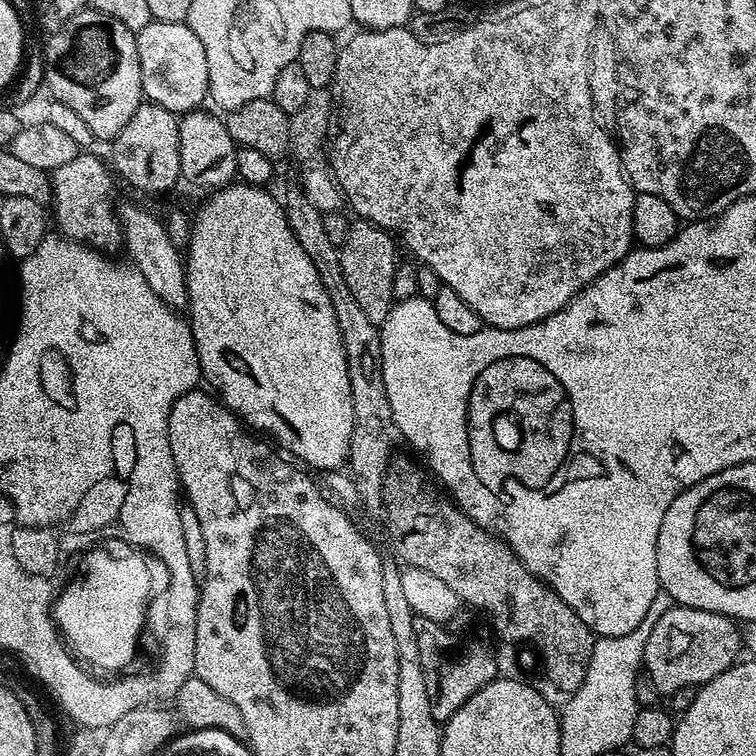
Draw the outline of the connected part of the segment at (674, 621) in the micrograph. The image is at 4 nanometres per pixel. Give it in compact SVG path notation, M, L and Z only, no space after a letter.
M669 606L658 618L654 630L650 630L650 638L644 647L642 668L645 673L648 671L648 676L658 691L669 694L683 688L695 689L699 685L710 682L715 676L737 663L739 656L736 655L739 652L742 652L742 632L729 617L697 608Z

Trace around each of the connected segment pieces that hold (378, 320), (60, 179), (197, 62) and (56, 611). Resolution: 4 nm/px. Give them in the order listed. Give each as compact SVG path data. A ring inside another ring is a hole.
M360 222L357 225L357 228L356 225L349 227L348 236L339 249L342 272L345 274L350 293L362 306L363 313L370 318L370 322L379 326L387 320L388 312L394 303L392 283L398 265L395 248L397 245L394 243L393 237L383 228L367 222Z
M92 154L78 155L74 162L66 162L66 166L58 166L51 173L52 200L56 204L54 224L70 240L78 240L100 250L112 250L108 248L116 243L119 245L122 240L121 217L117 206L112 205L117 177L109 165L108 169L98 157L88 155Z
M153 20L136 33L136 49L144 94L151 103L161 104L167 112L183 114L197 111L203 105L200 103L209 99L206 50L187 23Z
M117 540L111 547L110 554L96 556L95 553L97 551L91 548L81 555L80 559L83 561L74 578L65 583L53 603L53 619L56 620L61 635L81 661L101 666L104 670L120 670L133 660L138 638L145 629L147 608L155 594L168 585L170 571L162 560L153 560L153 563L145 557L147 555L143 551L124 540Z

